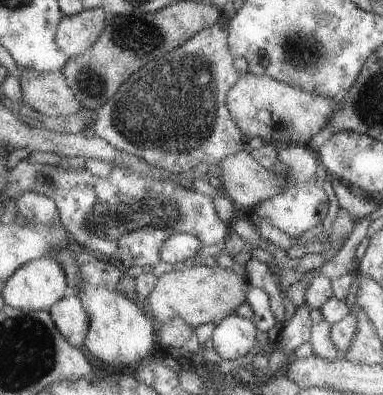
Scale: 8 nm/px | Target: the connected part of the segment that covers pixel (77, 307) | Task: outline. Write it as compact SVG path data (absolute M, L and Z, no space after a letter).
M64 297L48 310L64 338L75 347L82 347L91 328L91 315L80 297Z

